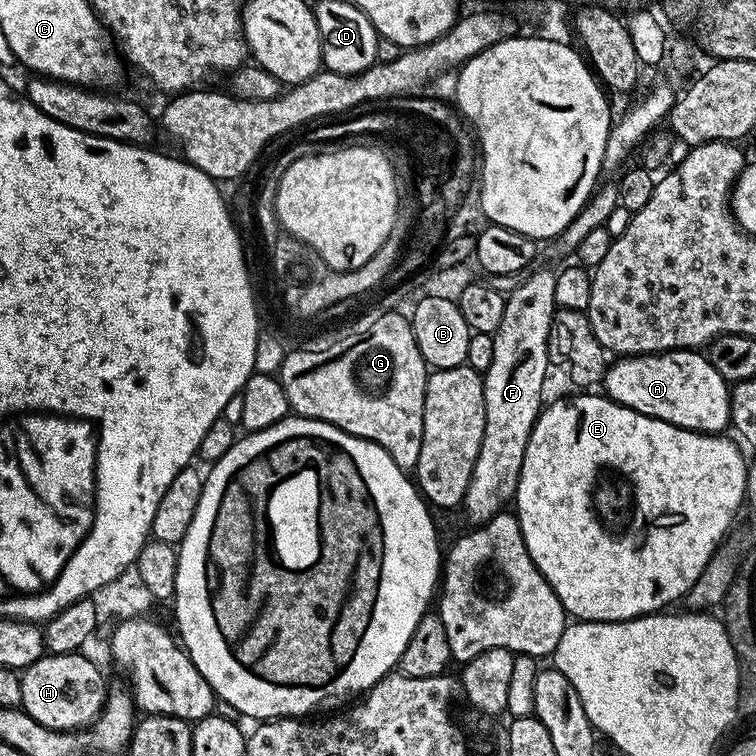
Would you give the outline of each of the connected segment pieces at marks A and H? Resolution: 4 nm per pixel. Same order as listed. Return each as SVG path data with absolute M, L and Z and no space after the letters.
M677 350L675 352L657 352L646 356L620 356L616 361L609 363L608 370L602 381L603 391L609 400L626 406L638 414L652 416L667 424L685 428L691 432L705 434L720 434L729 427L732 419L732 394L729 381L714 370L708 361L707 355L696 350Z
M45 654L38 662L34 662L29 668L19 673L21 684L21 705L25 712L30 714L43 728L57 730L80 730L91 725L92 721L100 715L106 699L106 687L104 688L104 676L96 669L92 660L87 660L84 654L62 654L53 656Z

